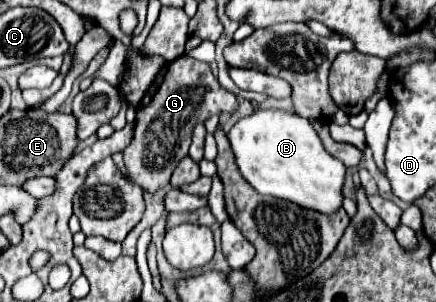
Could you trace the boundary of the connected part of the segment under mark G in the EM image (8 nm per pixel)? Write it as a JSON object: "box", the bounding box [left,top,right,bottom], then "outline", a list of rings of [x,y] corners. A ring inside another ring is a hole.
{"box":[123,54,239,194],"outline":[[[189,54],[169,62],[161,68],[147,94],[137,106],[135,134],[131,144],[123,150],[123,160],[127,174],[125,178],[141,186],[145,192],[155,194],[169,184],[169,178],[181,158],[189,154],[189,142],[193,128],[199,122],[219,116],[223,112],[235,114],[239,102],[235,94],[221,88],[217,78],[211,74],[209,64],[191,58]]]}

